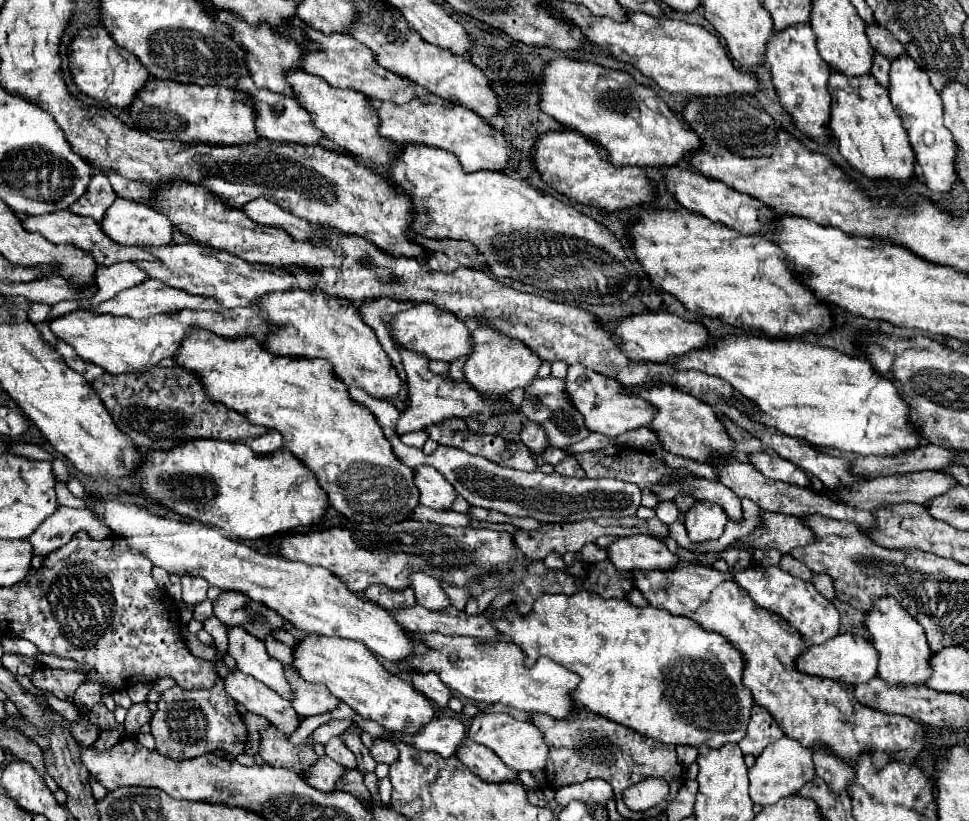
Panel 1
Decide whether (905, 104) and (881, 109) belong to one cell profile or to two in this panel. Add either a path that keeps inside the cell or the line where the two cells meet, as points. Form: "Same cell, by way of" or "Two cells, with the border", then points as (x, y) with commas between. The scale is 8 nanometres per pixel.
Two cells, with the border (888, 89), (891, 103), (901, 116), (903, 127), (907, 130), (916, 157), (918, 174)

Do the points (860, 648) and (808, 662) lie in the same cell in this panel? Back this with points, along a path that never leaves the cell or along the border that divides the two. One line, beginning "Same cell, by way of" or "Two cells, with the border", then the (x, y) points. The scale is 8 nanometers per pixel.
Same cell, by way of (835, 662)

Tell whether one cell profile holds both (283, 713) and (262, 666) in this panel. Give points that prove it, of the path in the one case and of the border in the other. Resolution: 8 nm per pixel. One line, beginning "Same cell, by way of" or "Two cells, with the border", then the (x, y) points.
Two cells, with the border (238, 670), (251, 675), (257, 681), (264, 683), (269, 689), (275, 691), (279, 697), (291, 702)

